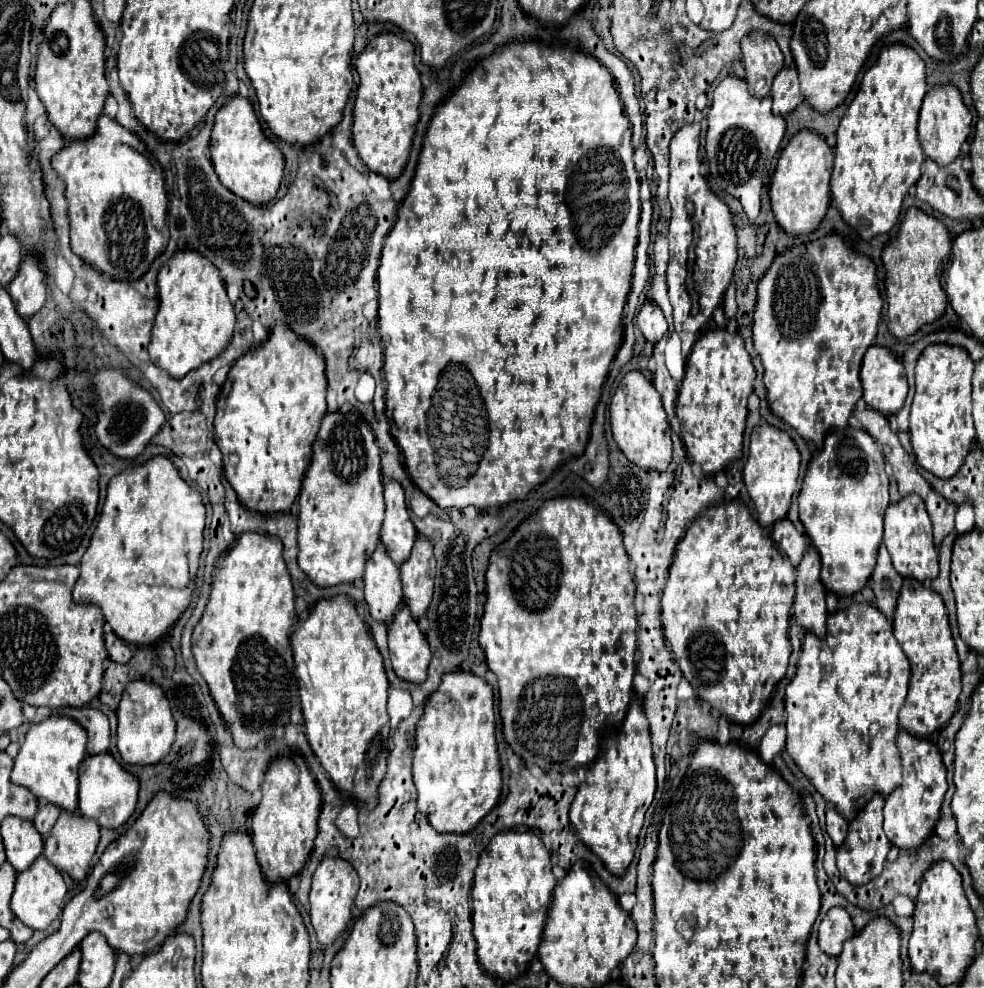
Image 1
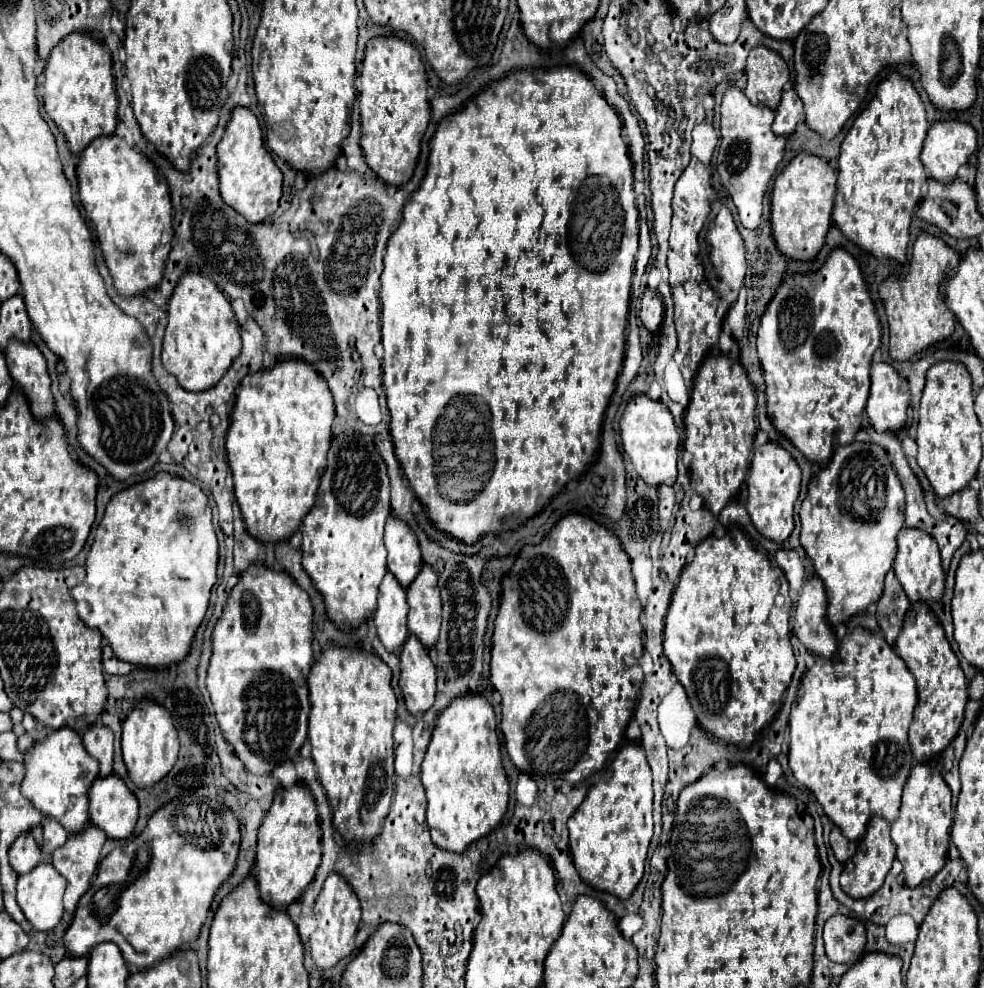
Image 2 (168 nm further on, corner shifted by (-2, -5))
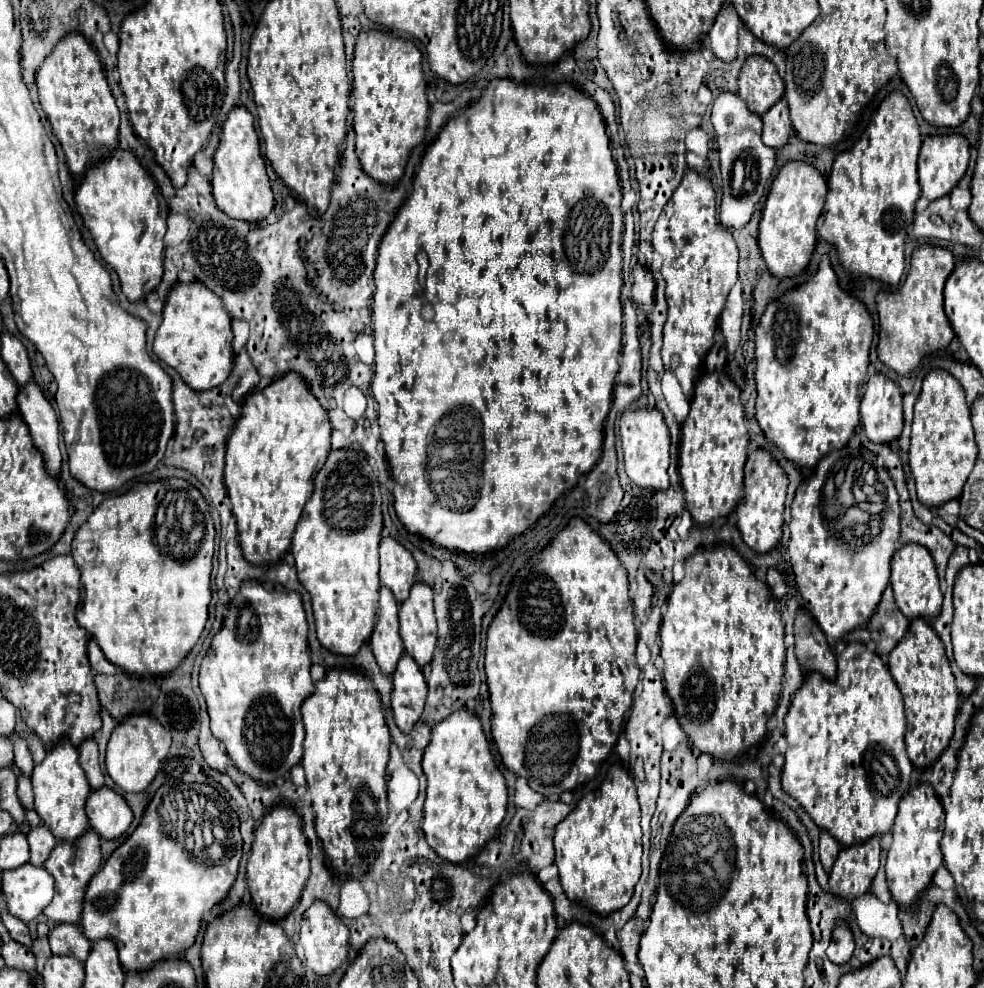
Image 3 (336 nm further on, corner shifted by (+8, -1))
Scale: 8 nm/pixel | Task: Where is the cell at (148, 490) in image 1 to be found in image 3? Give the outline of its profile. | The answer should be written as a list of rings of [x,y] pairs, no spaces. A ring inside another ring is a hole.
[[[171,478],[171,480],[157,480],[157,482],[139,482],[135,484],[127,494],[121,494],[121,496],[115,496],[115,498],[107,498],[103,500],[97,510],[89,516],[89,520],[79,528],[75,540],[73,540],[73,550],[71,550],[71,556],[81,572],[81,578],[79,578],[79,584],[81,584],[81,604],[79,604],[79,610],[77,610],[77,624],[81,628],[85,628],[89,634],[93,634],[97,638],[97,644],[101,646],[101,650],[105,652],[107,660],[113,662],[115,666],[121,666],[125,672],[129,674],[139,674],[139,676],[145,676],[145,674],[153,674],[153,676],[165,676],[169,674],[171,670],[175,670],[179,666],[179,662],[191,652],[191,648],[197,644],[203,628],[205,628],[205,622],[207,622],[207,612],[209,612],[209,602],[211,602],[211,590],[209,590],[209,582],[211,582],[211,560],[213,560],[213,536],[215,536],[215,528],[213,528],[213,520],[211,520],[211,514],[209,514],[209,508],[205,506],[205,500],[203,496],[199,496],[199,492],[195,488],[179,488],[179,490],[185,490],[185,492],[169,492],[173,488],[167,488],[169,482],[179,482],[177,478]],[[167,492],[167,494],[165,494]],[[189,494],[193,498],[193,502],[197,504],[199,512],[203,514],[203,526],[201,528],[201,520],[199,516],[195,514],[195,508],[193,504],[189,504]],[[167,496],[167,498],[165,498]],[[165,498],[165,500],[163,500]],[[163,500],[163,502],[161,502]],[[161,504],[161,506],[159,506]],[[157,508],[159,508],[159,514],[157,514]],[[157,514],[157,516],[155,516]],[[153,516],[155,516],[155,540],[153,540]],[[203,530],[205,530],[205,536],[203,536]],[[203,536],[203,540],[201,540]],[[157,540],[159,540],[159,546],[157,548]],[[201,542],[201,544],[199,544]],[[197,544],[199,544],[199,550],[197,550]],[[163,550],[163,552],[161,552]],[[197,550],[197,552],[195,552]],[[169,552],[169,556],[165,554]],[[185,552],[195,552],[191,558],[173,558],[173,556],[185,556]]]

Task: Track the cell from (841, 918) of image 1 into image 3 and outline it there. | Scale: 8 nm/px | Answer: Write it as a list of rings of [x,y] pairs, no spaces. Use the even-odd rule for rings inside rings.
[[[837,922],[831,934],[831,944],[827,948],[827,958],[833,964],[845,964],[851,960],[853,956],[853,948],[855,948],[855,940],[853,940],[853,932],[849,930],[849,926],[845,922]]]

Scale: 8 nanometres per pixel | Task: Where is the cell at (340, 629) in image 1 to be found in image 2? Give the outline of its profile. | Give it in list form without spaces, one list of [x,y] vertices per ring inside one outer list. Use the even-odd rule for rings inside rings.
[[[329,646],[321,652],[309,676],[309,742],[319,780],[327,792],[333,810],[333,828],[345,844],[363,844],[375,840],[383,830],[383,820],[389,812],[395,784],[393,784],[393,726],[395,726],[395,692],[391,688],[391,670],[375,654],[365,654],[357,648]]]

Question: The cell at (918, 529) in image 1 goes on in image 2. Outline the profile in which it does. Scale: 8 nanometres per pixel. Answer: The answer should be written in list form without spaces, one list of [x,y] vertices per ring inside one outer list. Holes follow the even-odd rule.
[[[903,528],[897,536],[897,558],[893,566],[907,598],[911,602],[939,602],[945,588],[945,574],[939,564],[939,546],[931,536],[917,532],[917,528]]]

